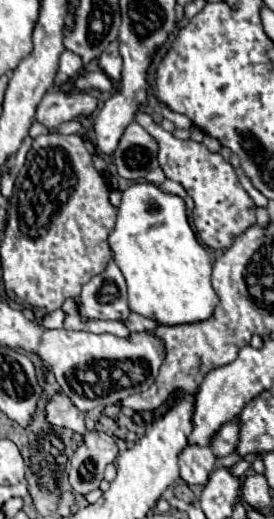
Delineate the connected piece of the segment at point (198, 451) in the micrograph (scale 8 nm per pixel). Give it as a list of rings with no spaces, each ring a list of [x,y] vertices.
[[[187,446],[179,456],[179,466],[181,478],[189,486],[205,486],[215,470],[215,454],[207,446]]]

